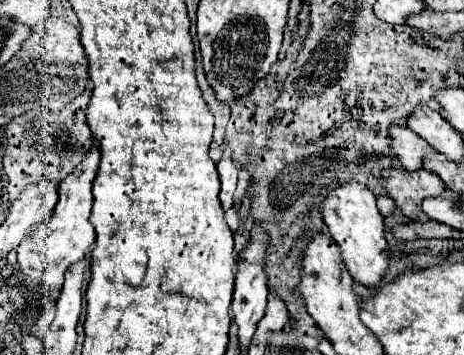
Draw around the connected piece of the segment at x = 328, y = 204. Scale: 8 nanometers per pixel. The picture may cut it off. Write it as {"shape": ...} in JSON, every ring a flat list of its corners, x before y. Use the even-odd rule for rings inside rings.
{"shape":[[347,182,329,192,319,208,331,236,341,248,341,256,351,276,363,286,377,288,389,270,389,244,385,238,385,218,375,204,375,196,367,190,367,186,359,182]]}

